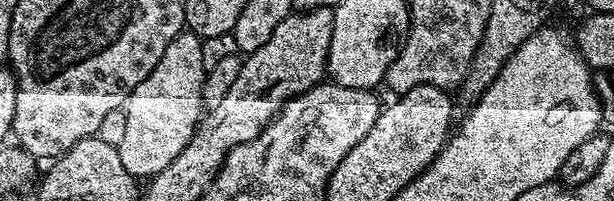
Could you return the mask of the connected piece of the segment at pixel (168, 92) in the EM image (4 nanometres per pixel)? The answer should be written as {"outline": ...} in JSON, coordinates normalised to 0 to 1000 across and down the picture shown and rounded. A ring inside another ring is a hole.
{"outline":[[[298,154],[272,224],[252,343],[220,433],[204,517],[204,612],[191,687],[194,791],[207,861],[236,900],[292,781],[331,592],[329,413],[334,403],[329,189]]]}

